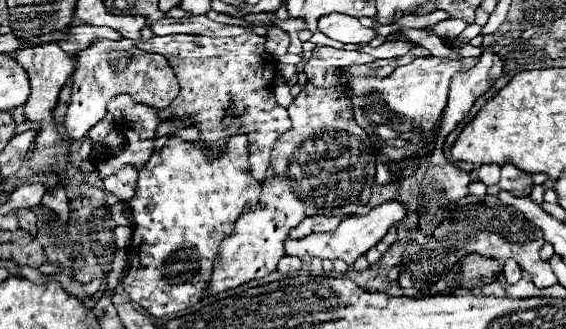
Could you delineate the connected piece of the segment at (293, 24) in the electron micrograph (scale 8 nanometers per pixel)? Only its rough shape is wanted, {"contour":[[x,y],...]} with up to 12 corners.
{"contour":[[274,19],[274,23],[294,39],[306,29],[302,19]]}

